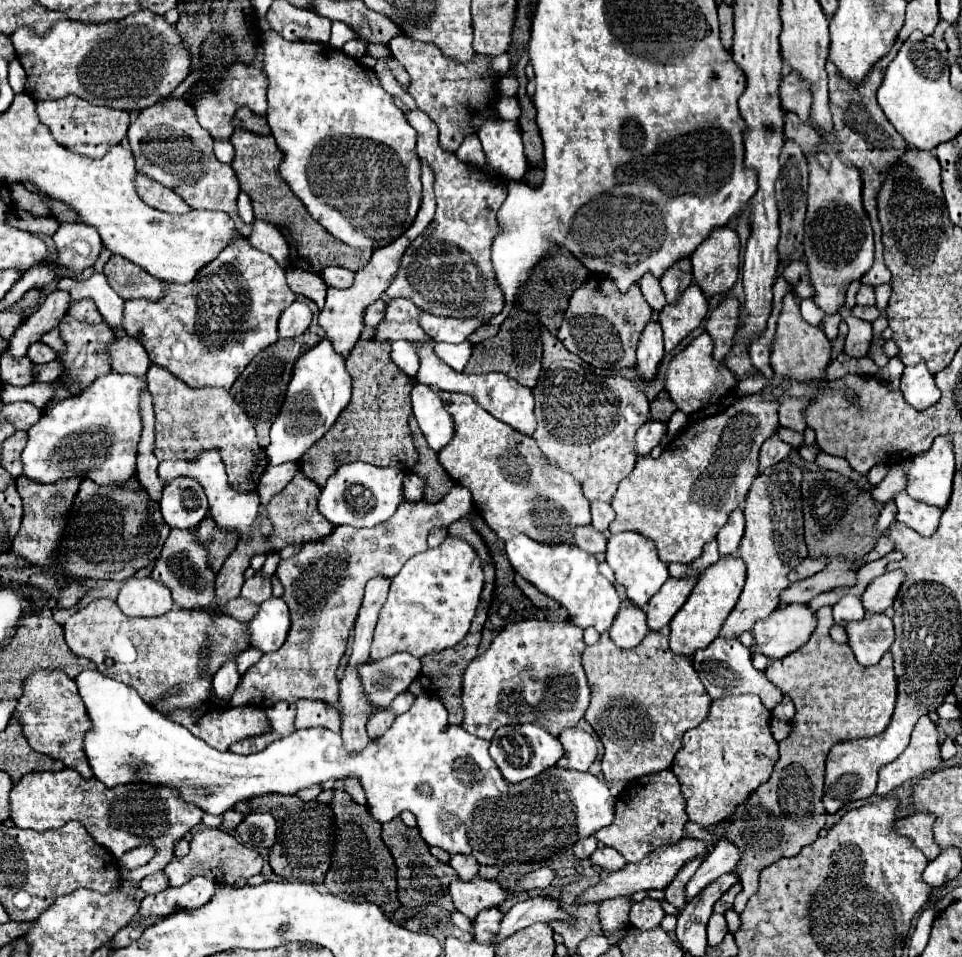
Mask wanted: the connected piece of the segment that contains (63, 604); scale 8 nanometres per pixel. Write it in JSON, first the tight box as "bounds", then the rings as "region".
{"bounds":[59,584,87,608],"region":[[[69,584],[63,588],[61,596],[59,596],[59,608],[71,608],[75,606],[83,596],[87,594],[87,590],[81,586],[81,584]]]}

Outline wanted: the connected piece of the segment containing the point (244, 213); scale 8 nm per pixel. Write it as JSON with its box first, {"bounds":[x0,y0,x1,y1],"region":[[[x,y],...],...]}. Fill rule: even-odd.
{"bounds":[239,194,253,222],"region":[[[239,194],[239,216],[243,218],[243,222],[253,222],[253,206],[251,206],[251,198],[247,198],[247,194]]]}

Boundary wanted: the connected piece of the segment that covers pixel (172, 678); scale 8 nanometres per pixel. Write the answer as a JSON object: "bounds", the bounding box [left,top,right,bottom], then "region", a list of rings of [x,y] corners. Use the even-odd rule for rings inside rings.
{"bounds":[63,598,247,714],"region":[[[97,598],[77,610],[63,624],[63,630],[71,652],[93,660],[101,674],[135,688],[141,698],[153,704],[161,714],[169,714],[175,708],[197,708],[203,704],[209,698],[211,678],[219,666],[229,658],[237,658],[237,654],[247,648],[247,638],[243,638],[247,622],[227,616],[211,616],[205,610],[183,608],[175,608],[157,618],[127,618],[113,600],[105,598]],[[203,644],[211,646],[207,674],[199,672]],[[175,686],[181,692],[161,700],[161,696]]]}

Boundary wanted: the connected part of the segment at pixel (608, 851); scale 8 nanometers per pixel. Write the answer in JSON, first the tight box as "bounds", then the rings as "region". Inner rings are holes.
{"bounds":[591,846,627,872],"region":[[[607,846],[605,848],[597,848],[593,852],[593,856],[591,856],[591,862],[597,864],[597,866],[601,866],[605,872],[621,870],[627,864],[627,860],[615,848],[607,848]]]}

